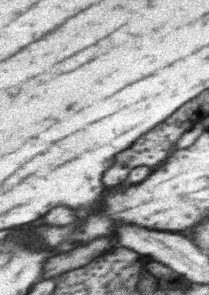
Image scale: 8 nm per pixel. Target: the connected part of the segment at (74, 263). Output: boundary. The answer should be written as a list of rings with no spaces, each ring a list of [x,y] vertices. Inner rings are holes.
[[[99,237],[97,241],[89,241],[87,245],[83,247],[77,247],[77,249],[71,249],[69,253],[61,253],[61,255],[55,255],[55,257],[49,257],[49,269],[45,269],[45,277],[41,279],[49,279],[49,277],[55,277],[55,275],[61,275],[65,271],[71,271],[71,269],[77,269],[77,267],[83,267],[85,263],[91,261],[91,257],[103,253],[105,249],[111,247],[111,241],[115,243],[115,237]]]

